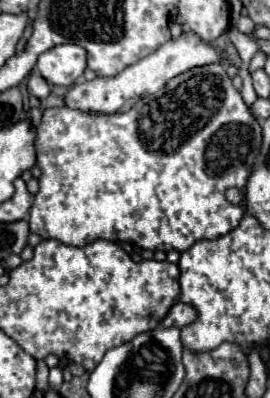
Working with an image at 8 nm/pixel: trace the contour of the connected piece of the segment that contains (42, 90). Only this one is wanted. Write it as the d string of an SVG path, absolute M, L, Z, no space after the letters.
M31 73L29 79L27 79L27 91L29 91L29 95L43 99L43 97L49 95L49 85L39 73Z

